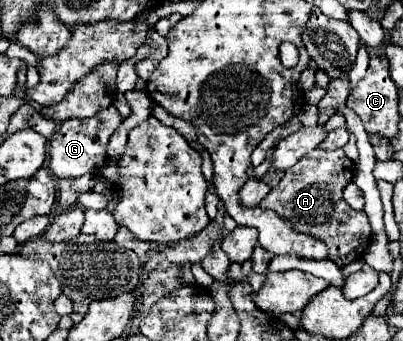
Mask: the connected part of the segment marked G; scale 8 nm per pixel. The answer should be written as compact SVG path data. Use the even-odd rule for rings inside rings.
M113 104L107 110L103 110L99 116L87 120L77 120L77 118L65 120L49 140L49 172L57 180L75 180L83 174L99 174L99 170L105 166L107 160L109 136L121 126L121 122L123 116L117 112Z

